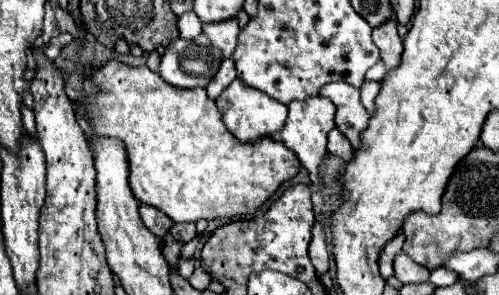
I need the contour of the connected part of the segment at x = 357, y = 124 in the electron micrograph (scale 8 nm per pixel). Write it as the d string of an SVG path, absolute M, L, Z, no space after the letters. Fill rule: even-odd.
M331 82L321 88L321 96L329 98L337 106L337 128L349 138L353 148L359 148L359 134L367 128L371 118L359 100L359 90L345 82Z

